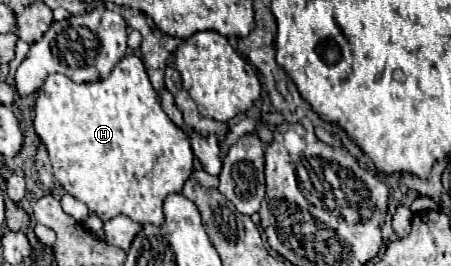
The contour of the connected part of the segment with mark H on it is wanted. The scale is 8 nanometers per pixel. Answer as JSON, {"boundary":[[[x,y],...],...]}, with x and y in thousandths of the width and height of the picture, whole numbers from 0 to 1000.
{"boundary":[[[299,207],[273,214],[237,297],[211,312],[166,312],[140,274],[109,282],[82,342],[73,470],[109,568],[122,673],[153,733],[184,756],[197,793],[228,831],[273,801],[313,846],[335,838],[353,853],[366,823],[366,741],[401,726],[410,673],[428,650],[424,530],[357,410],[353,350],[335,327],[317,229]]]}

